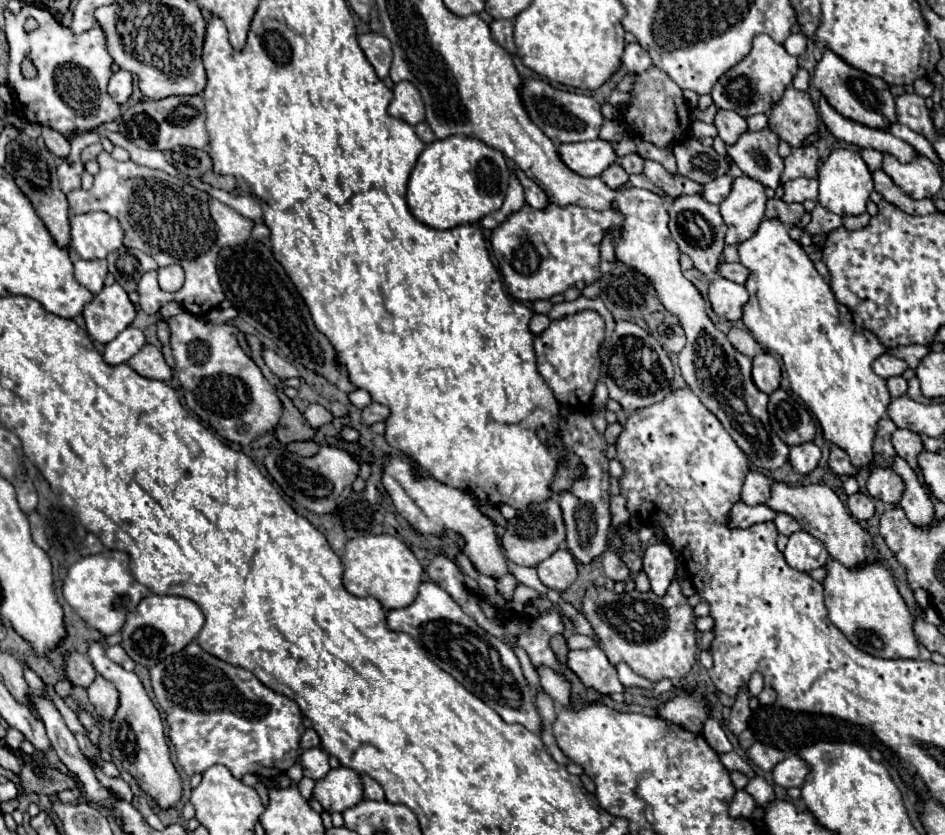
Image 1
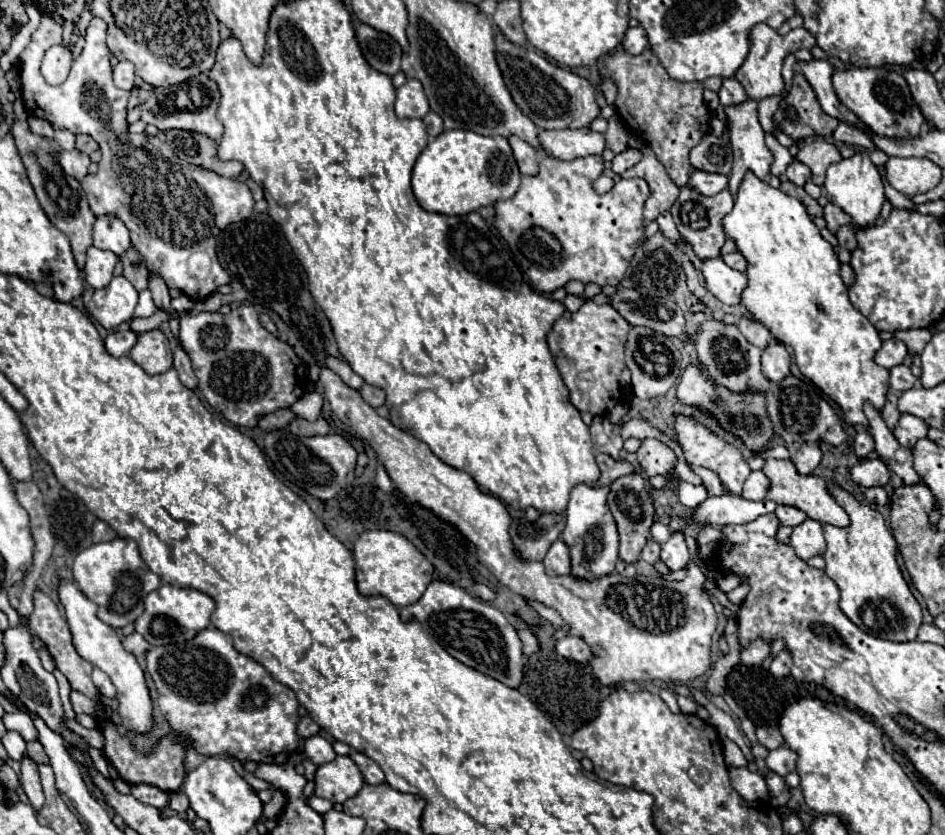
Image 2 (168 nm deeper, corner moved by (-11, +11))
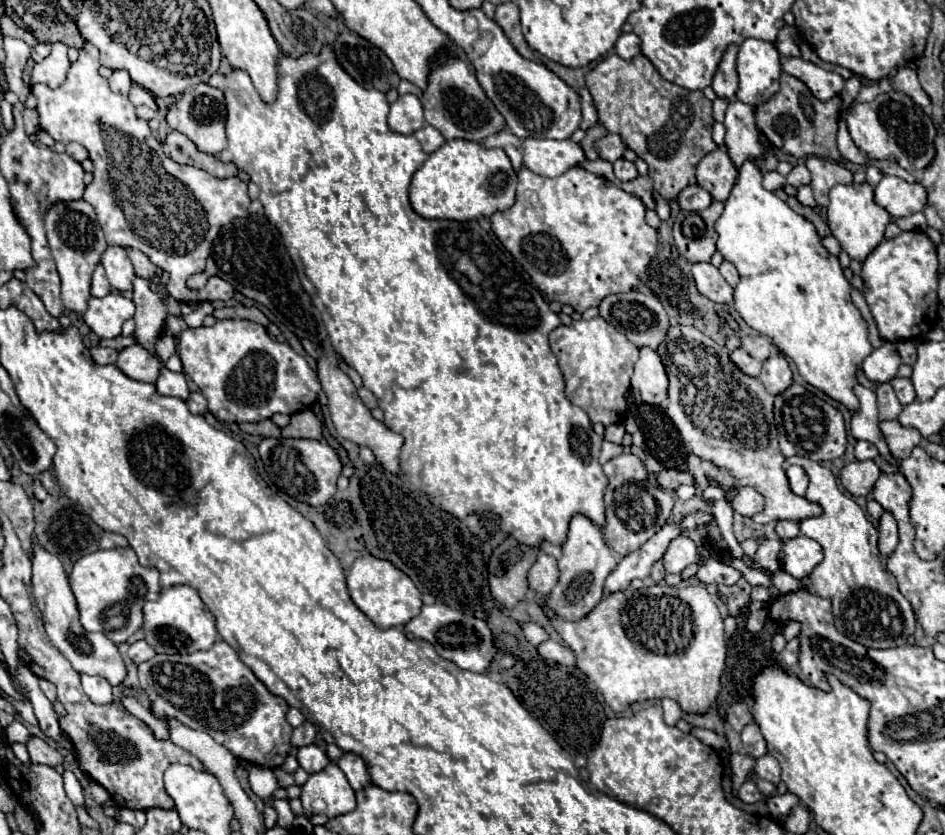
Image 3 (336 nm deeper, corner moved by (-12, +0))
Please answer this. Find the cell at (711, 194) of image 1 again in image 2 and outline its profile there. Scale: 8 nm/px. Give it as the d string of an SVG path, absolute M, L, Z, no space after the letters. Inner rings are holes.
M693 171L689 185L697 189L701 195L717 195L727 187L729 177L719 173L707 173L707 171Z

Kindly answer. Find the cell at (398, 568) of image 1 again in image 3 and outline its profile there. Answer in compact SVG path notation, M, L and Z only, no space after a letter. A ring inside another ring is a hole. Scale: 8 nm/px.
M374 556L358 558L348 572L346 584L352 602L382 630L404 628L404 624L408 624L408 620L412 620L422 608L422 598L414 582L406 574L402 574L392 562L378 560Z

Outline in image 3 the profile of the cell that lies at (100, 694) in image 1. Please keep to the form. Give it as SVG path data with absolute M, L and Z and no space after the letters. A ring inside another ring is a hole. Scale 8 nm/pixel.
M80 674L80 680L82 680L84 694L94 704L108 704L108 702L112 702L112 686L108 684L108 680L104 680L102 676L88 676L88 674Z

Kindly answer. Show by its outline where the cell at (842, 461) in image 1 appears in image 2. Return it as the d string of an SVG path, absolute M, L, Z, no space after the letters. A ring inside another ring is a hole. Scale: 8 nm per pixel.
M859 429L857 437L853 441L853 449L855 449L855 455L859 459L865 459L865 457L869 457L875 451L875 441L873 441L873 437L865 429Z

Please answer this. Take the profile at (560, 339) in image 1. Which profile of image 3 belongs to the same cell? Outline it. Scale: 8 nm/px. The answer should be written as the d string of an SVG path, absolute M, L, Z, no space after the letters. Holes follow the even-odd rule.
M600 316L592 320L582 318L570 326L558 326L550 334L550 348L558 358L566 380L566 398L586 410L594 424L600 422L610 426L622 422L626 412L626 392L630 390L632 366L636 362L638 348Z

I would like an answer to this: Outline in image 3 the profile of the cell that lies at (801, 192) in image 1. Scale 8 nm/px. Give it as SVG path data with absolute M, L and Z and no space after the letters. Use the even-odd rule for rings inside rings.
M798 164L798 166L792 168L792 172L786 176L786 180L788 180L788 184L792 184L794 188L800 188L800 186L804 186L804 184L810 184L810 172L808 172L808 168L806 168L804 164Z

